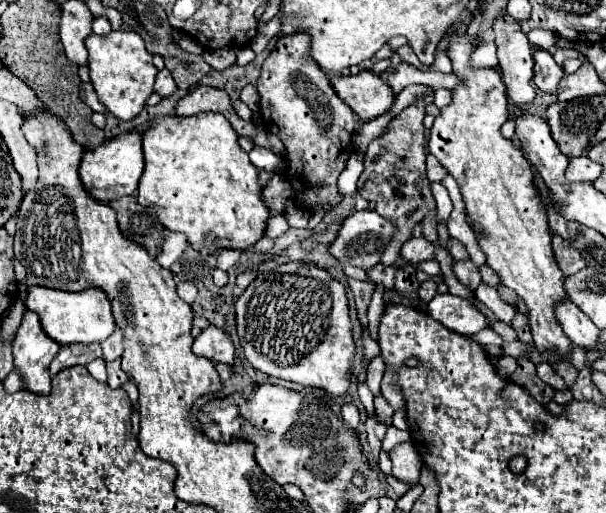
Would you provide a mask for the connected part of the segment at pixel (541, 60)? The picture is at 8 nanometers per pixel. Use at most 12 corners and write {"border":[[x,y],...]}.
{"border":[[533,51],[533,83],[557,93],[565,75],[547,51]]}

